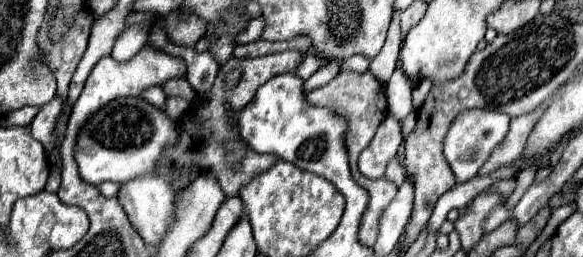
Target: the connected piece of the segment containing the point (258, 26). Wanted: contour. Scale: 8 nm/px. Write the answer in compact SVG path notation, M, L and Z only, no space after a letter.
M261 16L252 19L247 28L235 36L236 44L242 45L257 41L258 38L260 39L264 27L265 21Z

